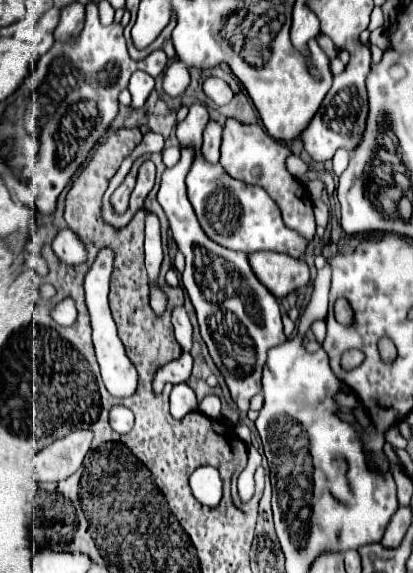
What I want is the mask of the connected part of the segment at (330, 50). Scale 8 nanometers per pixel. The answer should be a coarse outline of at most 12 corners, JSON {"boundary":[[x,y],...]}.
{"boundary":[[319,34],[316,40],[330,60],[338,51],[330,38]]}

